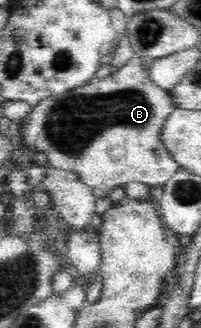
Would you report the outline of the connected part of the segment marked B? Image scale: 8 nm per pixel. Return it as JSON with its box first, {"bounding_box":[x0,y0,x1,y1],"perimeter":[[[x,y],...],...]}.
{"bounding_box":[19,54,180,200],"perimeter":[[[136,54],[103,80],[94,77],[85,82],[84,86],[40,101],[31,107],[27,118],[21,119],[19,144],[35,152],[47,154],[47,164],[51,168],[73,171],[81,183],[91,188],[95,200],[109,196],[111,190],[117,186],[124,188],[132,182],[148,187],[165,184],[180,169],[159,139],[159,130],[163,128],[163,122],[175,106],[168,92],[156,86],[150,79],[146,63]]]}

